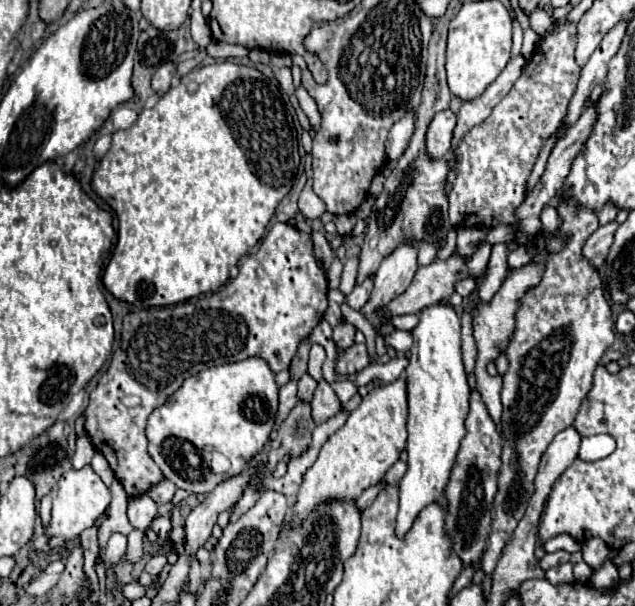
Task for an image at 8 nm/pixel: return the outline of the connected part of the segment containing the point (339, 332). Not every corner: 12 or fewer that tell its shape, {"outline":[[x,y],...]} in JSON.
{"outline":[[340,323],[334,327],[338,355],[354,345],[354,325]]}

